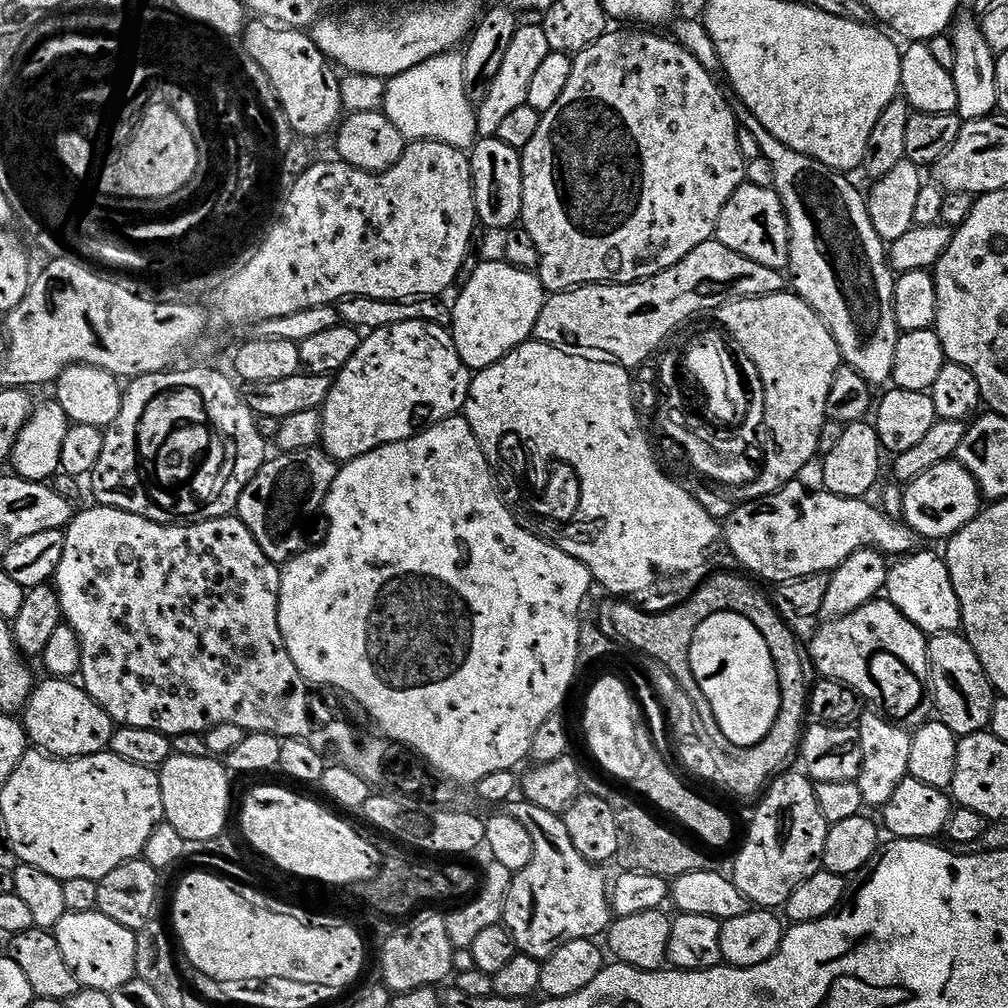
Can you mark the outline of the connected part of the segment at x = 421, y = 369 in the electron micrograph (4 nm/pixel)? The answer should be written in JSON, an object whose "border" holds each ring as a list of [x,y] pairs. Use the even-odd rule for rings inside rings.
{"border":[[[416,322],[397,324],[387,334],[377,335],[380,337],[377,338],[372,352],[365,351],[359,358],[351,360],[347,368],[339,373],[328,400],[322,407],[320,431],[323,451],[333,460],[356,460],[375,448],[381,448],[383,444],[409,440],[417,432],[463,413],[460,411],[472,392],[473,369],[465,364],[451,343],[443,344],[436,336],[416,336],[420,332],[419,327],[421,325]]]}

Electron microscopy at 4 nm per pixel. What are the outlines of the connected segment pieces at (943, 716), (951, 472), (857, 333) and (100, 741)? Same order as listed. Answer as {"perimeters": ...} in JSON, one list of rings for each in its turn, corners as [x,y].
{"perimeters":[[[[959,631],[938,632],[928,641],[930,696],[939,719],[958,738],[985,731],[992,722],[992,708],[998,699],[978,654],[970,646],[967,636]]],[[[955,459],[935,464],[929,472],[923,472],[903,489],[904,510],[902,520],[910,530],[917,531],[928,542],[947,541],[956,535],[965,524],[975,520],[981,511],[982,493],[976,477]]],[[[763,126],[755,130],[757,146],[772,159],[772,176],[776,179],[774,188],[783,200],[784,213],[788,216],[792,239],[788,259],[793,276],[791,287],[816,311],[818,318],[822,318],[834,342],[838,342],[840,359],[847,367],[862,374],[870,385],[889,383],[902,335],[896,321],[896,276],[886,251],[886,241],[879,236],[871,222],[865,197],[848,181],[851,179],[845,173],[836,172],[806,154],[787,148]]],[[[48,678],[35,685],[22,709],[24,735],[44,752],[61,756],[64,762],[75,757],[94,756],[105,751],[112,740],[114,723],[108,713],[88,696],[83,687],[76,688],[64,678]]]]}

